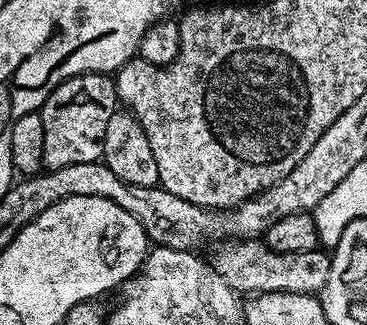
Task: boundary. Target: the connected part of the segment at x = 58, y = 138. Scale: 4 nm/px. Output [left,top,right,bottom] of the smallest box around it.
[39,74,119,170]

